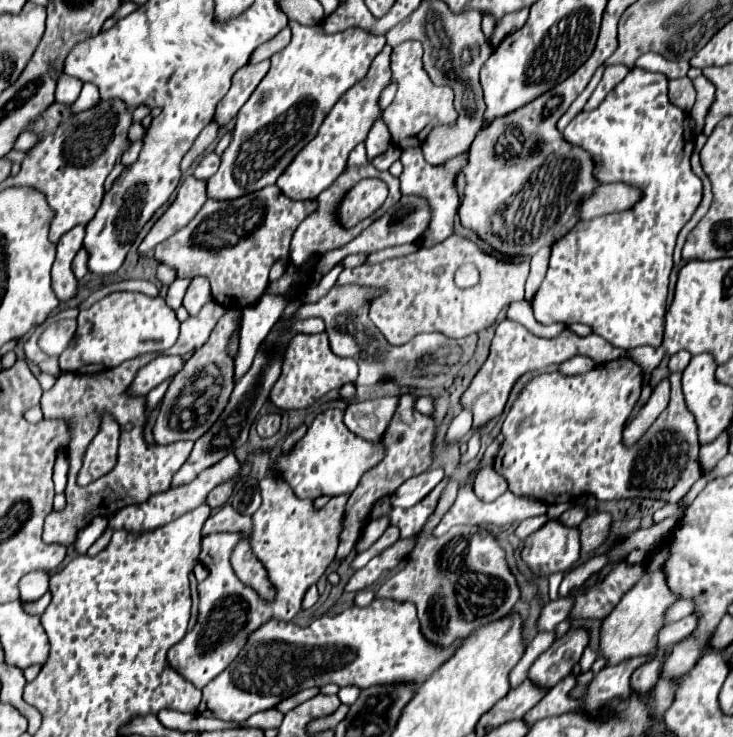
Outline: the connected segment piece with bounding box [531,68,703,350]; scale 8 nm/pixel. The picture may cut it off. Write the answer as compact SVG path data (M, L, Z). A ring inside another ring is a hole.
M631 68L629 74L607 94L601 106L591 112L579 112L569 122L563 136L573 146L579 146L591 154L595 164L593 176L597 182L631 184L637 186L643 196L629 210L579 222L567 236L553 244L547 276L531 302L535 318L541 324L587 324L595 334L621 350L631 350L643 344L659 346L663 340L675 240L703 198L703 182L691 170L689 162L695 148L691 116L669 102L667 80L663 74Z

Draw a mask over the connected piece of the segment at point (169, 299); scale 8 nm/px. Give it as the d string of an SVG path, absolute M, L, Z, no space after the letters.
M187 278L177 279L169 286L165 301L174 311L182 305L183 297L190 281L191 280Z

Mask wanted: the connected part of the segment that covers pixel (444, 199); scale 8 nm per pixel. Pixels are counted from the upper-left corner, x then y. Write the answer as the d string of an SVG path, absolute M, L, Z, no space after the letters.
M405 148L403 154L401 154L401 162L403 162L401 194L403 196L409 196L409 194L423 196L429 202L429 208L431 208L429 226L425 228L423 236L419 236L419 240L415 240L415 246L417 248L431 248L431 246L443 242L445 238L449 238L453 234L453 224L455 224L455 216L457 216L457 208L459 208L457 176L467 166L467 152L453 156L451 160L447 160L447 164L439 164L439 168L435 168L433 164L427 164L423 160L421 148Z

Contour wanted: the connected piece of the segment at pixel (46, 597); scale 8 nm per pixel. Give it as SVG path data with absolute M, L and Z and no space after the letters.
M51 592L43 594L43 596L41 596L37 602L33 602L33 604L25 604L23 608L25 608L27 612L31 612L31 614L43 614L49 602L51 602Z

